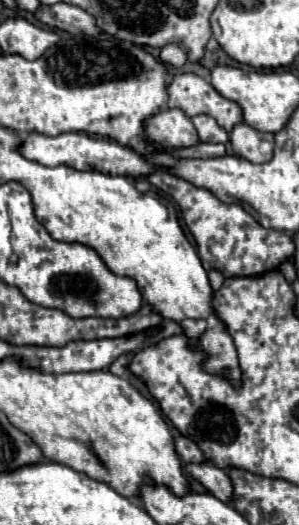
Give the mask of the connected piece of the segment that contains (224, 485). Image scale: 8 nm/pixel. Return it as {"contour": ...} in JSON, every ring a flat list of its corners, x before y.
{"contour":[[188,463,184,465,184,471,220,501,224,503,230,501,232,487,230,487,230,477,226,475,224,469,218,469,212,463]]}

